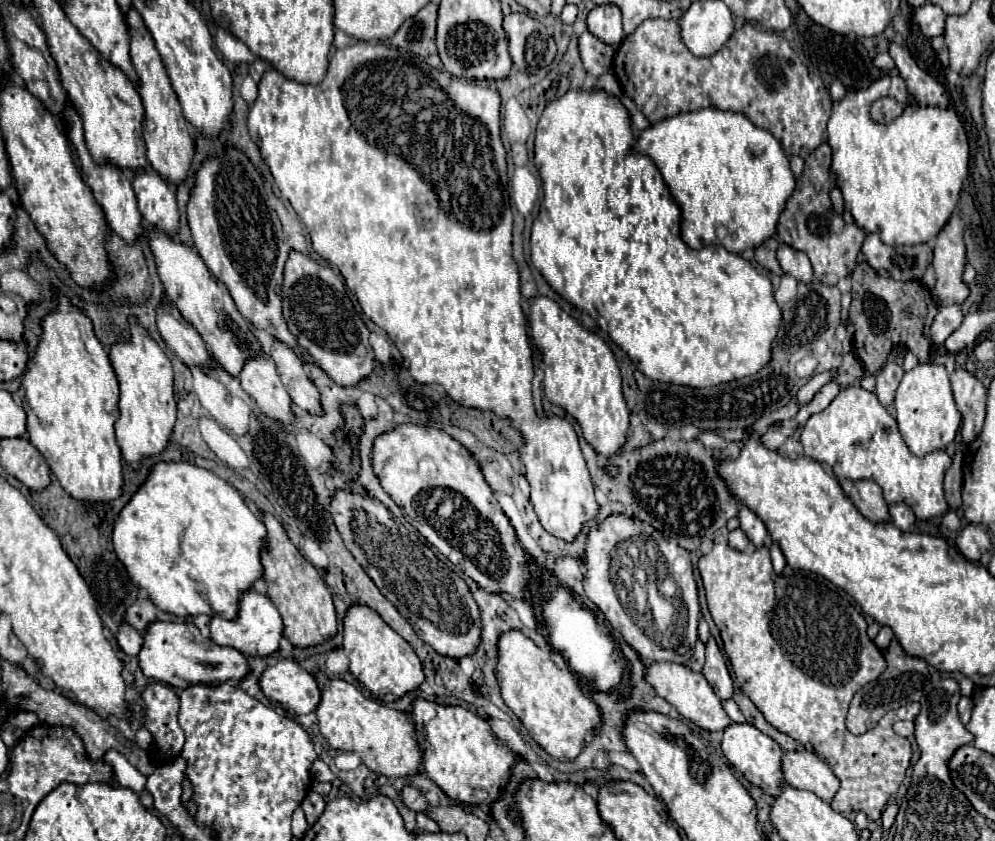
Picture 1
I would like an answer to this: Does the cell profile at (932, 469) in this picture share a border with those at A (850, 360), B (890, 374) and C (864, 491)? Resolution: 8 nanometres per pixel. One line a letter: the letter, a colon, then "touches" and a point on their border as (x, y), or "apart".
A: touches (849, 385)
B: touches (878, 400)
C: touches (872, 481)

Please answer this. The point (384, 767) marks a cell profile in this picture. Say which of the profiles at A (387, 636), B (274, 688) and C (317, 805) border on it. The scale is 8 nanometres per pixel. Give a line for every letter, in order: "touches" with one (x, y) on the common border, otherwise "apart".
A: touches (377, 699)
B: touches (320, 692)
C: apart

